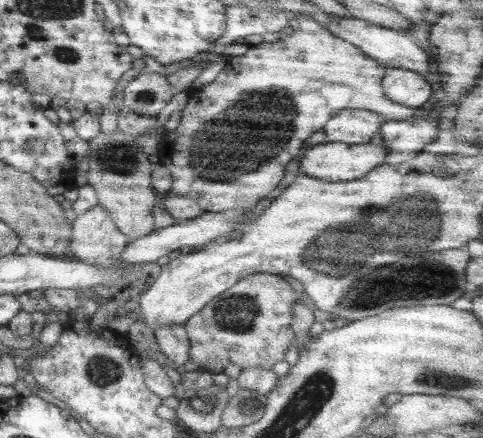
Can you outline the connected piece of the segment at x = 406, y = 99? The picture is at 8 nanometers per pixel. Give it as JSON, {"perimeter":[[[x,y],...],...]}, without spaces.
{"perimeter":[[[390,68],[381,84],[389,100],[408,107],[419,108],[428,103],[432,95],[424,76],[410,70]]]}

